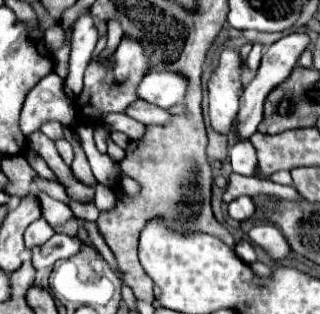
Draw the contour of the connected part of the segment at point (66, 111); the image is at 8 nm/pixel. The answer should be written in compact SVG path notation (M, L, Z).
M55 72L47 74L29 92L19 122L23 136L27 138L29 134L33 134L33 130L39 130L39 126L47 120L57 120L61 124L73 124L75 120L71 100L67 98L63 82Z

